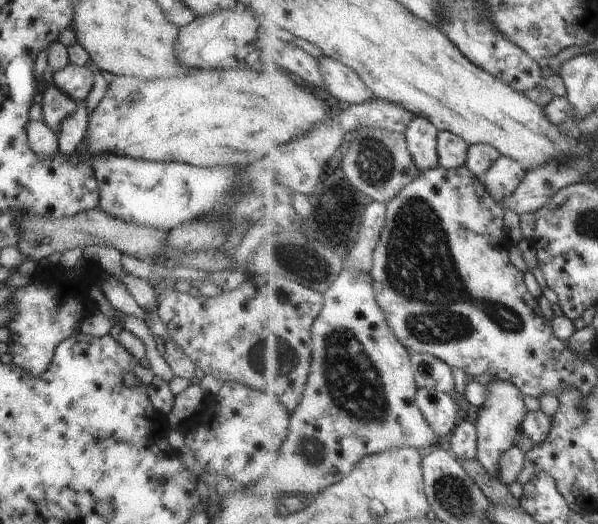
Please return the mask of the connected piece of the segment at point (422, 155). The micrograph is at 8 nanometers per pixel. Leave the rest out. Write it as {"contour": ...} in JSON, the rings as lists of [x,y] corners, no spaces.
{"contour":[[[416,117],[405,134],[409,151],[420,172],[440,167],[438,138],[439,128],[431,120]]]}

